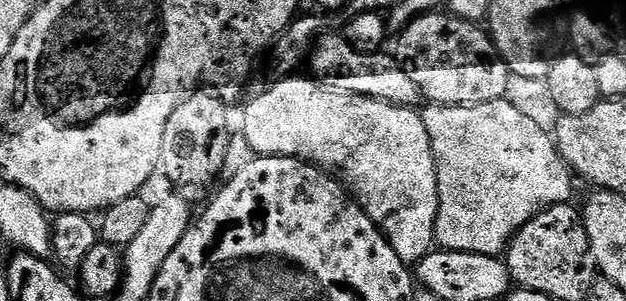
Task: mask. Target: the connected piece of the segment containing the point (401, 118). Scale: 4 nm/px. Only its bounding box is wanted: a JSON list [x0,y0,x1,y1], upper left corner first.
[242,76,438,268]

